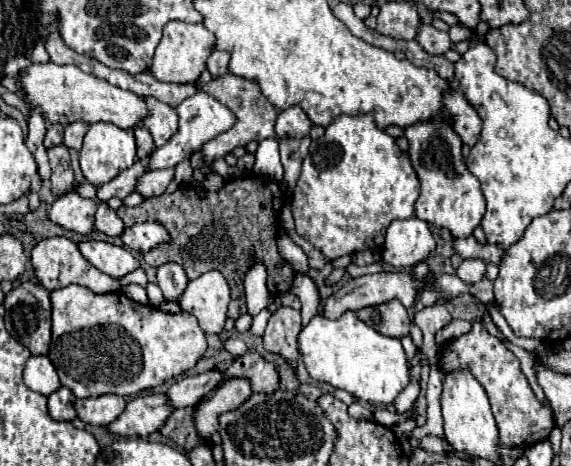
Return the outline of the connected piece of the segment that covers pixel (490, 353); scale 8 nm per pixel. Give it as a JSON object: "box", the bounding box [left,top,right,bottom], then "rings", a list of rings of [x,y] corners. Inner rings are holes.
{"box":[438,321,554,449],"rings":[[[474,321],[474,327],[470,333],[444,343],[440,347],[438,357],[440,357],[440,371],[448,373],[454,369],[466,369],[480,381],[480,385],[484,387],[490,399],[492,413],[500,429],[500,443],[504,447],[522,445],[520,449],[526,449],[526,447],[532,447],[534,443],[548,439],[554,427],[552,411],[536,399],[534,391],[528,385],[526,375],[522,373],[522,367],[516,355],[510,349],[506,349],[494,335],[490,335],[482,325],[482,321]],[[528,435],[534,435],[534,437],[528,437]]]}

